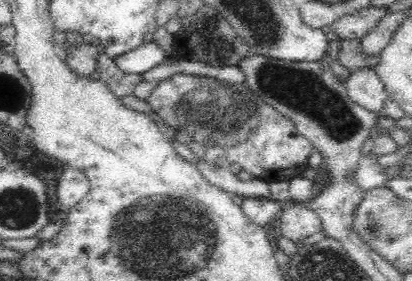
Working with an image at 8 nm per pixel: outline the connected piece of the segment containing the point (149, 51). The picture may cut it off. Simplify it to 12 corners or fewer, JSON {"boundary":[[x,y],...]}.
{"boundary":[[151,41],[111,59],[123,74],[141,75],[163,63]]}

